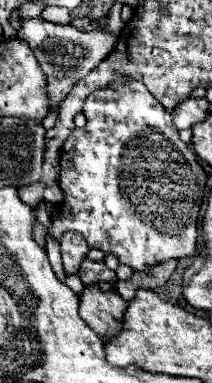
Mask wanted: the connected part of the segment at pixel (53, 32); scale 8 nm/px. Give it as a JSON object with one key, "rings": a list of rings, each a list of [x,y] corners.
{"rings":[[[101,16],[95,20],[97,26],[93,30],[79,30],[71,24],[51,24],[41,18],[27,18],[21,20],[21,30],[17,36],[29,44],[33,50],[45,78],[47,78],[47,98],[49,98],[49,110],[57,108],[69,94],[69,90],[83,80],[93,68],[97,68],[115,48],[117,34],[113,34],[107,28],[107,16]]]}

